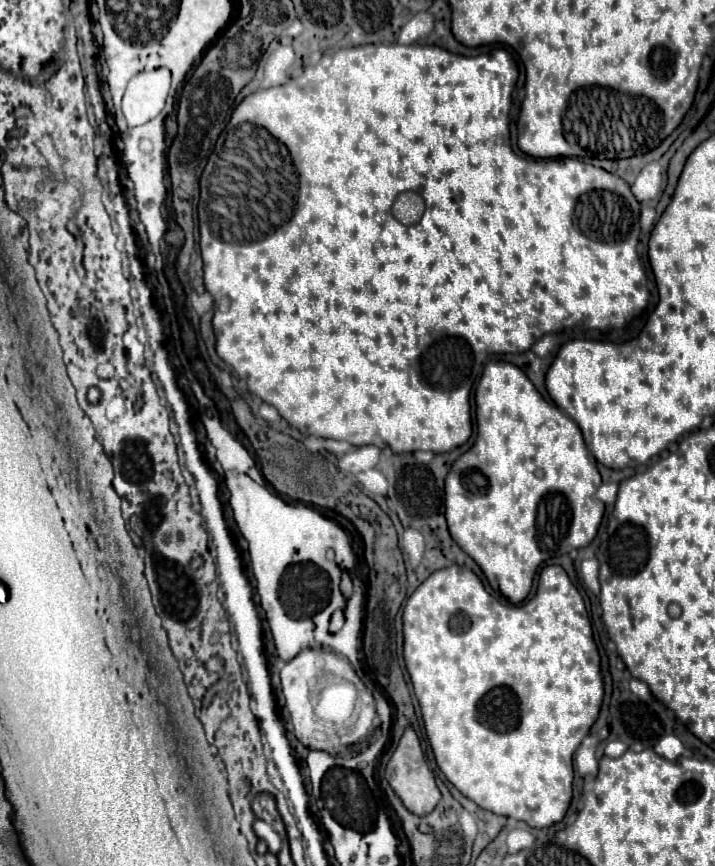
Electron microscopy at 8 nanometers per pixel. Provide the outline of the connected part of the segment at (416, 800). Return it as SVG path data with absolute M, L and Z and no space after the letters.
M407 728L397 750L393 752L389 764L387 764L387 774L385 774L387 782L391 784L393 792L397 794L397 798L403 802L403 806L415 814L415 816L425 816L429 812L433 812L433 808L439 804L441 800L441 792L435 784L435 778L423 758L423 750L421 750L421 744L419 744L419 738L417 734L413 732L413 728Z

